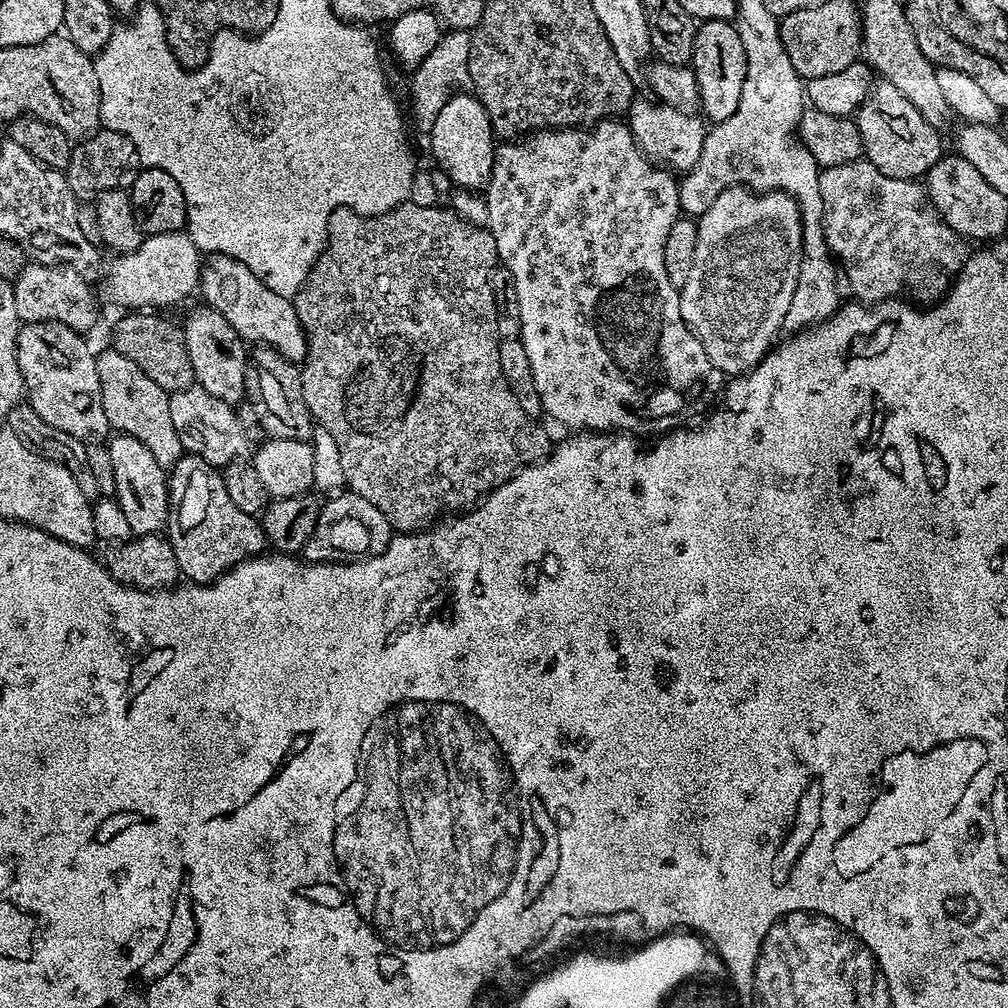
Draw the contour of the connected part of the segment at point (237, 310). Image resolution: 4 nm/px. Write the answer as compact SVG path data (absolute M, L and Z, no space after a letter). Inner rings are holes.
M221 254L209 255L200 270L198 292L199 295L204 295L203 303L207 307L218 310L218 314L222 314L222 318L226 318L230 326L234 326L236 335L241 340L256 340L252 342L277 348L284 357L293 362L303 361L308 355L308 338L301 327L295 303L264 284L240 260Z

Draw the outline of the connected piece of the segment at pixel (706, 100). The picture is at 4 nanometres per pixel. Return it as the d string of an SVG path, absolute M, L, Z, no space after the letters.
M705 20L697 27L696 36L692 39L692 54L690 57L692 72L696 75L695 91L698 93L698 104L712 124L721 124L726 118L738 110L738 98L742 96L742 82L746 82L746 50L742 50L742 38L738 34L732 20Z

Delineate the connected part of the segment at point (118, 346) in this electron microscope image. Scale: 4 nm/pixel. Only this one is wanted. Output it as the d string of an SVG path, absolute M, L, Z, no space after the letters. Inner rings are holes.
M128 310L123 314L124 317L117 322L112 328L112 340L115 351L126 354L126 358L130 358L138 365L141 370L150 378L154 378L154 382L158 382L158 386L162 386L165 392L171 394L182 388L189 388L196 379L194 370L190 366L190 354L186 350L186 338L184 337L183 327L179 323L176 324L172 320L167 320L164 316L159 316L156 310Z

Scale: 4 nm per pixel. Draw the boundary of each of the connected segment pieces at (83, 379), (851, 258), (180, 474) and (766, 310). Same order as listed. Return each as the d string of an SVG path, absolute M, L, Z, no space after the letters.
M34 320L21 323L16 352L26 400L38 418L60 432L87 441L89 438L107 437L110 425L106 410L102 410L96 356L84 339L81 333L59 324L57 320Z
M866 158L859 160L851 160L845 164L830 164L821 171L818 181L818 190L822 194L822 202L824 203L824 233L828 239L828 251L838 261L839 267L848 275L848 280L852 283L852 288L857 292L859 299L864 302L879 302L885 298L895 297L903 288L912 288L912 292L916 296L932 296L935 297L940 287L943 289L944 276L949 278L955 277L959 273L964 261L970 255L970 248L967 248L965 237L959 232L955 232L950 225L942 219L939 212L935 208L926 203L926 192L923 187L919 188L916 180L899 180L898 178L890 178L886 174L882 174L882 170L878 170Z
M184 454L172 465L167 478L166 539L174 550L181 577L195 584L206 584L239 560L265 551L266 537L261 521L234 506L217 465L207 464L201 456Z
M729 186L715 193L711 197L707 208L699 213L696 229L698 242L694 246L694 266L690 266L690 278L680 288L680 309L682 318L693 329L697 336L704 341L706 354L711 358L713 365L727 374L743 374L752 368L769 351L770 345L777 339L776 331L784 328L786 310L790 310L790 302L794 298L794 286L798 282L798 270L802 258L802 238L804 237L804 219L800 215L800 205L795 195L784 190L756 191L747 186Z

